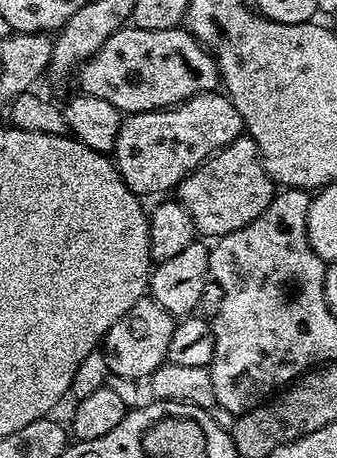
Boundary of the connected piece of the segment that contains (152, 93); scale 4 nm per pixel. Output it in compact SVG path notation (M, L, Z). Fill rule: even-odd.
M134 27L118 29L88 61L77 70L79 85L84 94L113 103L120 113L147 113L151 109L174 107L196 93L209 93L221 85L219 67L214 57L204 49L203 44L186 28L166 29L165 31L145 31Z

